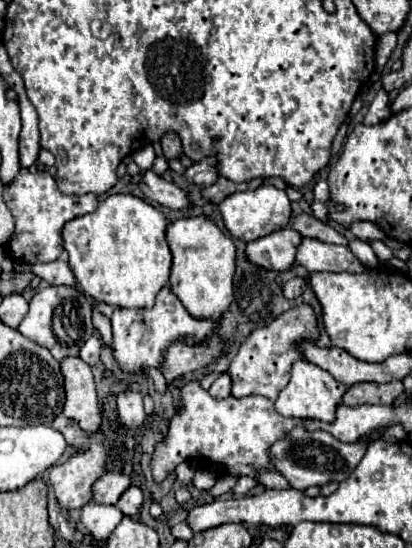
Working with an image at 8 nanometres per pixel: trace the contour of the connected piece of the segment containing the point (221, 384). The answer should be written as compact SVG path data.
M222 373L210 387L210 395L216 397L216 399L226 399L230 397L230 389L232 389L232 381L230 381L230 375L228 373Z

